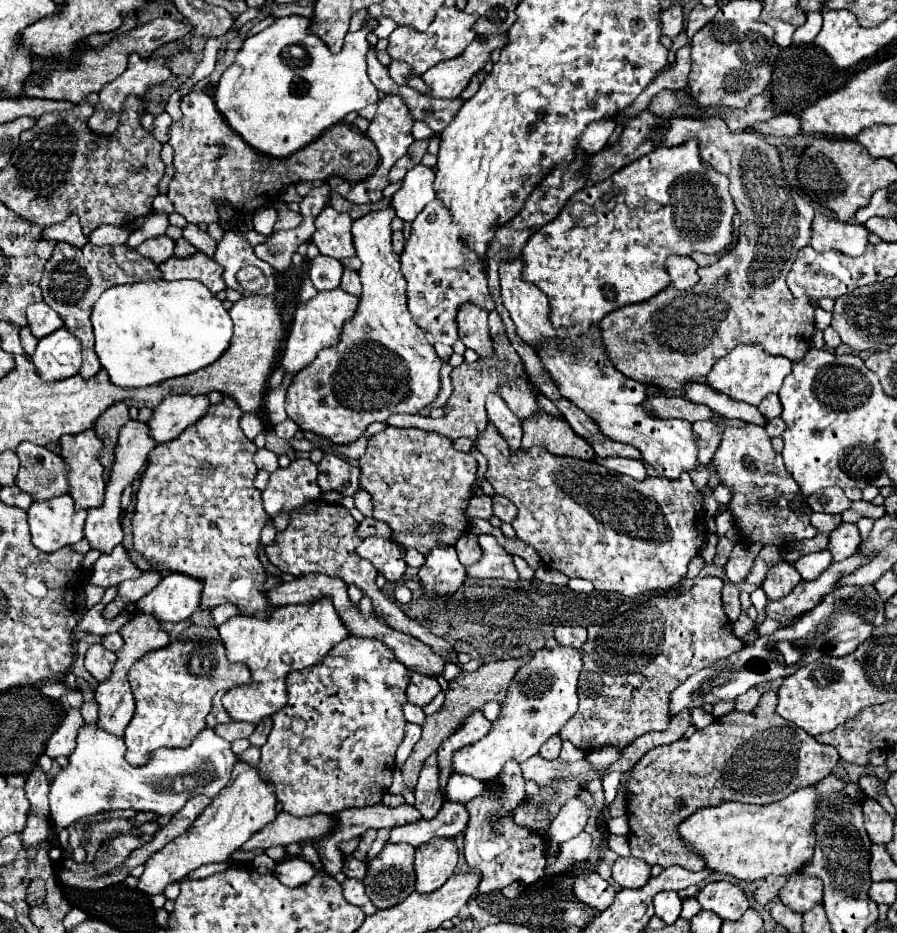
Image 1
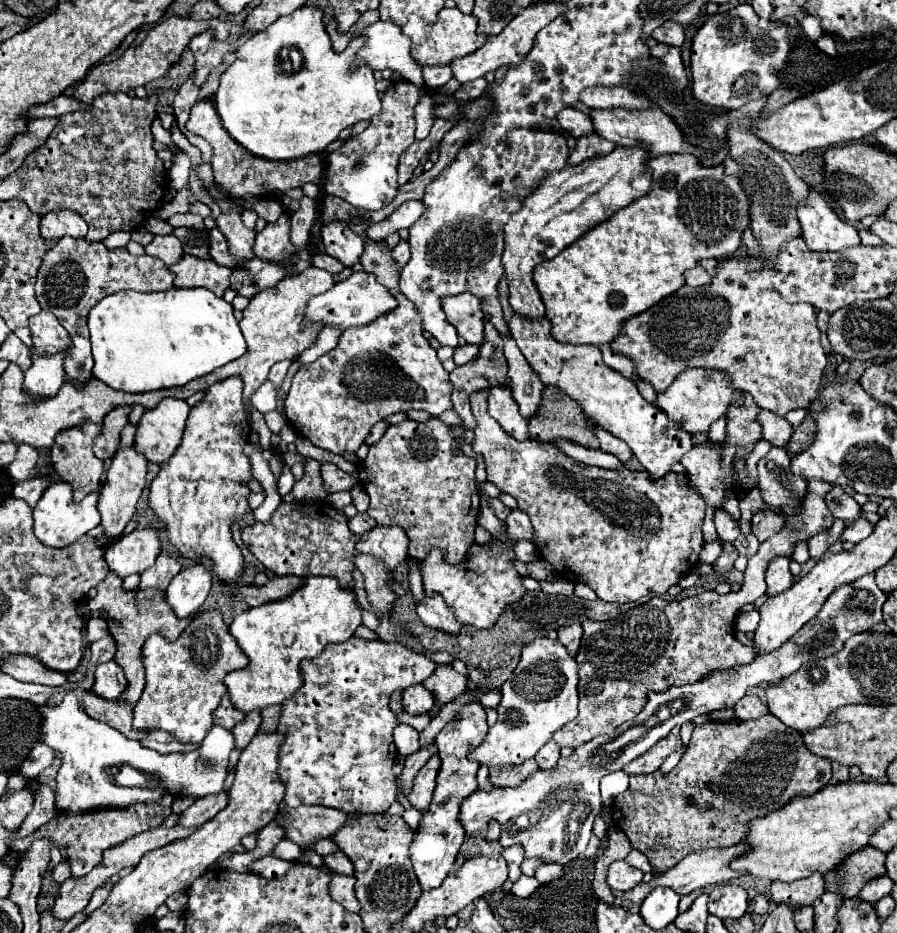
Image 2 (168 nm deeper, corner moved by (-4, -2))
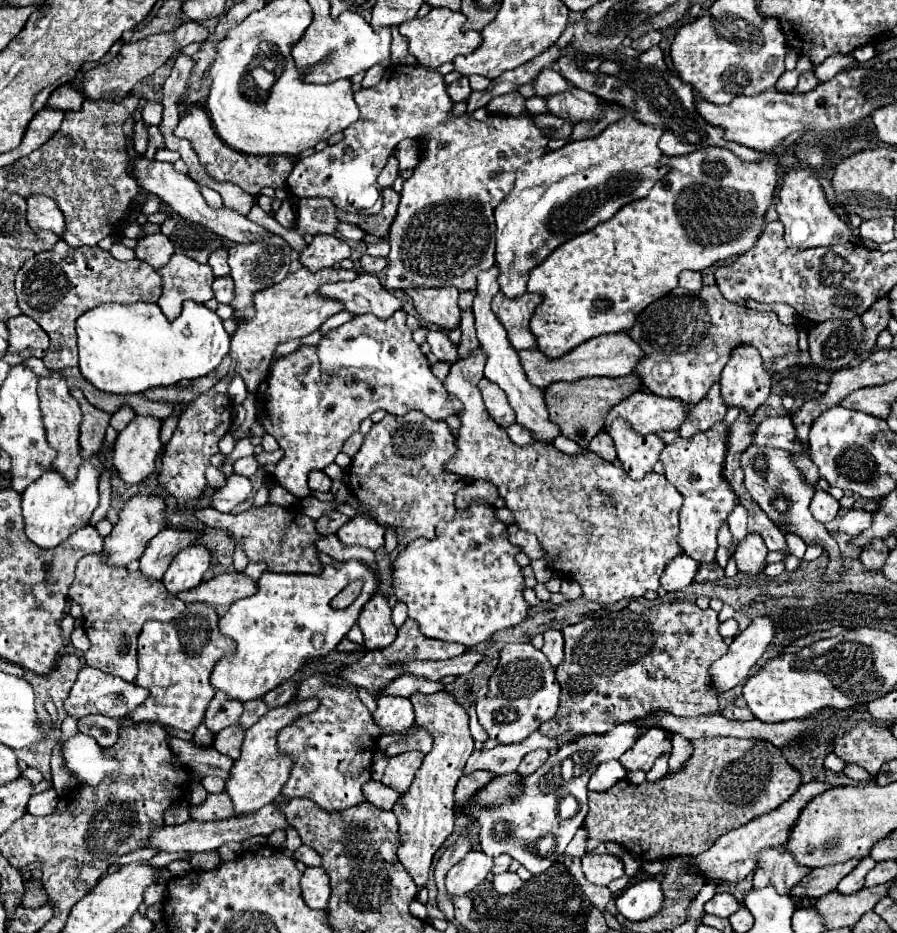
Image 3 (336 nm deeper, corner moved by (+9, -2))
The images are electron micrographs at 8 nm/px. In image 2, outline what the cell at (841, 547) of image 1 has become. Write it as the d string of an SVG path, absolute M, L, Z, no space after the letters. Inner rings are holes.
M859 517L859 519L855 519L855 521L853 521L853 525L849 525L849 527L843 531L841 541L859 543L859 541L863 541L865 537L869 537L869 533L871 533L871 531L873 531L873 525L871 525L867 519Z

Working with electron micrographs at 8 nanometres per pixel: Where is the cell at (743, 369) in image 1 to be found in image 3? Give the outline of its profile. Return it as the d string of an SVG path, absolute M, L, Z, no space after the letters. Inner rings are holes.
M636 391L630 397L622 399L606 417L604 429L608 431L614 417L624 417L632 429L640 435L660 433L660 431L678 431L680 423L688 419L690 407L684 407L680 399L664 399L652 393Z

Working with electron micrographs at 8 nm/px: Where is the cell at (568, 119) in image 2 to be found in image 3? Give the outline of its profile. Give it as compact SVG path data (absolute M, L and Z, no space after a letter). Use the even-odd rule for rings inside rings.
M540 97L526 99L526 109L528 109L528 113L532 113L532 115L542 115L542 113L548 113L546 99L540 99Z

